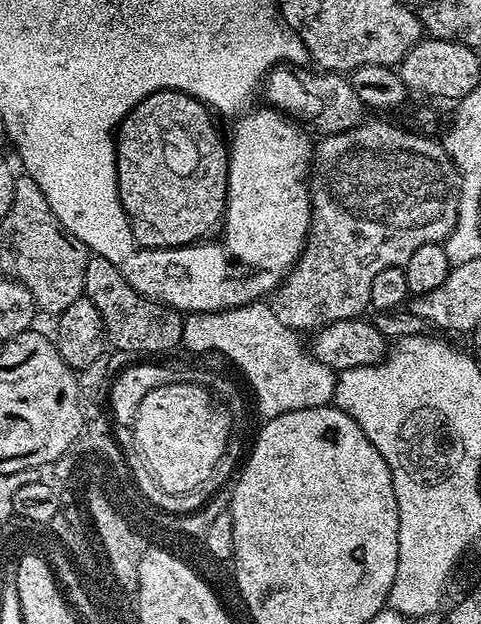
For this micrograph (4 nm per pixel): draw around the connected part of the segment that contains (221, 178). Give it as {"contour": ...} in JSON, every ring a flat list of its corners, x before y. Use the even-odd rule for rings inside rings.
{"contour":[[161,89,136,104,129,113,132,117,123,118,114,139,114,168,123,209,132,209,141,220,152,224,162,239,176,241,179,247,195,244,223,220,228,202,230,149,218,133,211,110,188,93]]}

